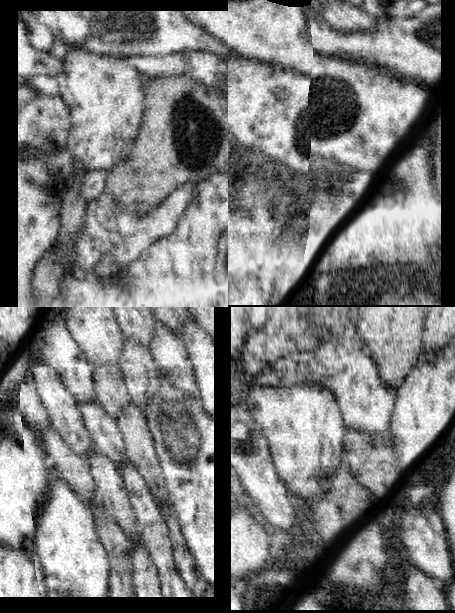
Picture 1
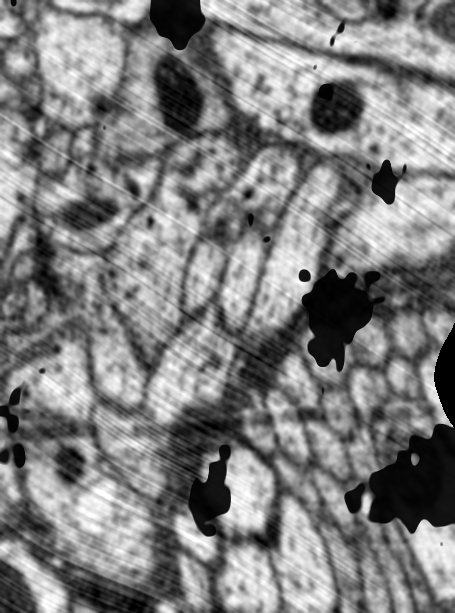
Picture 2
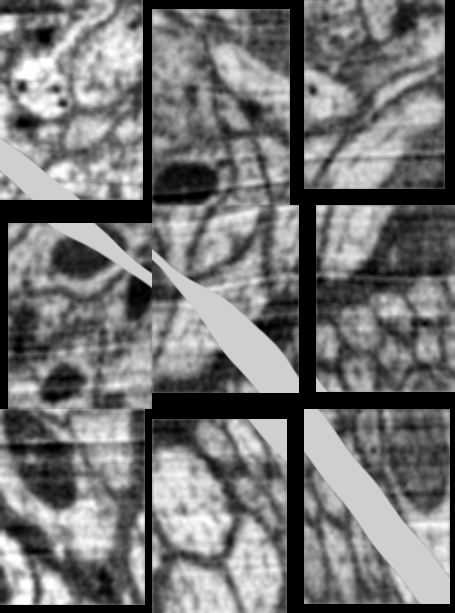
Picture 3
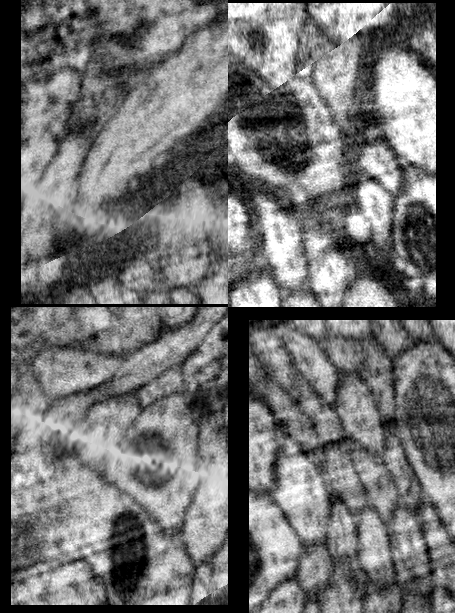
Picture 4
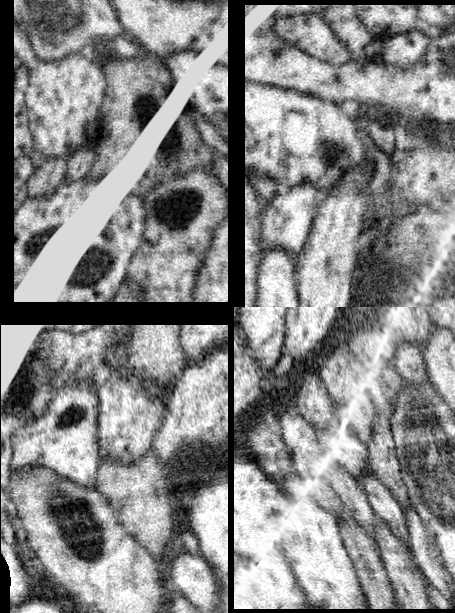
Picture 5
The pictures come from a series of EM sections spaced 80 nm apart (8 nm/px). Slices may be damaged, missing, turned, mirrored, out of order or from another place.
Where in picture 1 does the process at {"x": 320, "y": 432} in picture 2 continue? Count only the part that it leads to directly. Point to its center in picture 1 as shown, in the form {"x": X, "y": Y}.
{"x": 105, "y": 432}

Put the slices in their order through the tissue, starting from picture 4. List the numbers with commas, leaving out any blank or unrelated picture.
4, 3, 5, 2, 1

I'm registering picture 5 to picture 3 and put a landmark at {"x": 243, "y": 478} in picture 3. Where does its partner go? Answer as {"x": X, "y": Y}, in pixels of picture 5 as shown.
{"x": 287, "y": 466}

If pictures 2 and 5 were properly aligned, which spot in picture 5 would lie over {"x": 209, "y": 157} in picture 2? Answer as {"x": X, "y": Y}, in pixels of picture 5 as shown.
{"x": 203, "y": 204}

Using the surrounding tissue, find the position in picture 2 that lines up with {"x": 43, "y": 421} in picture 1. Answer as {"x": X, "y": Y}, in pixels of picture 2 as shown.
{"x": 282, "y": 458}

